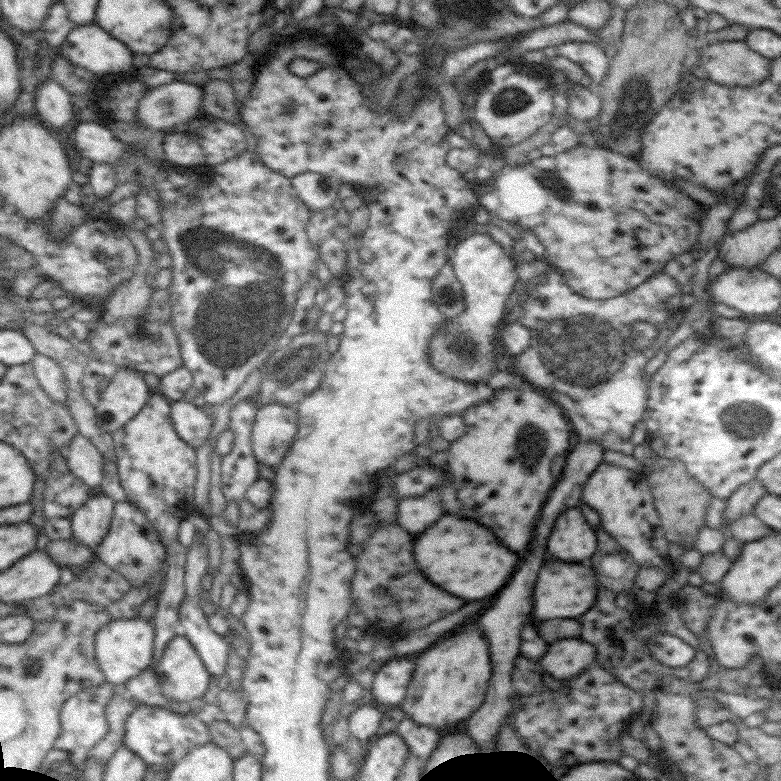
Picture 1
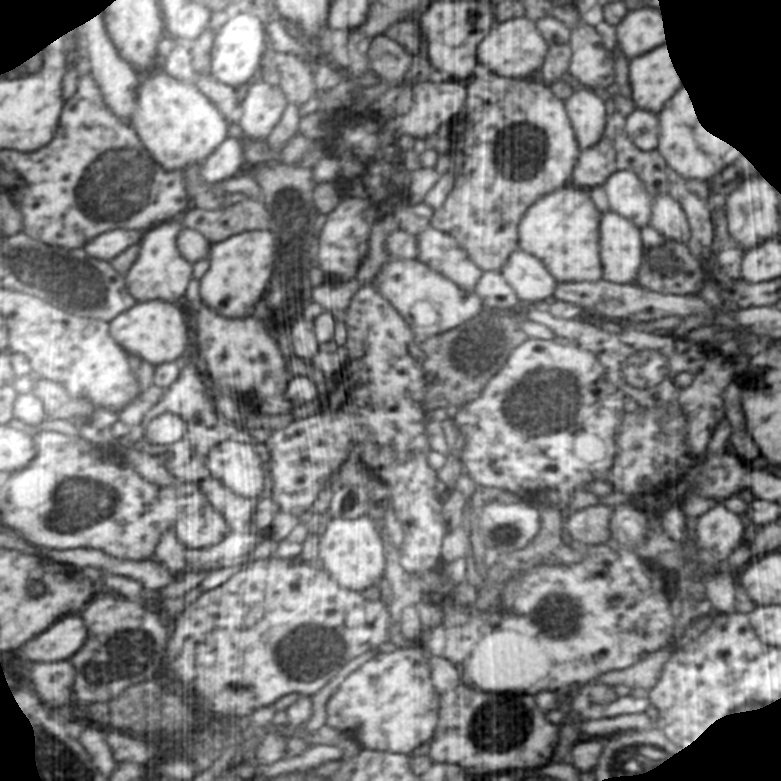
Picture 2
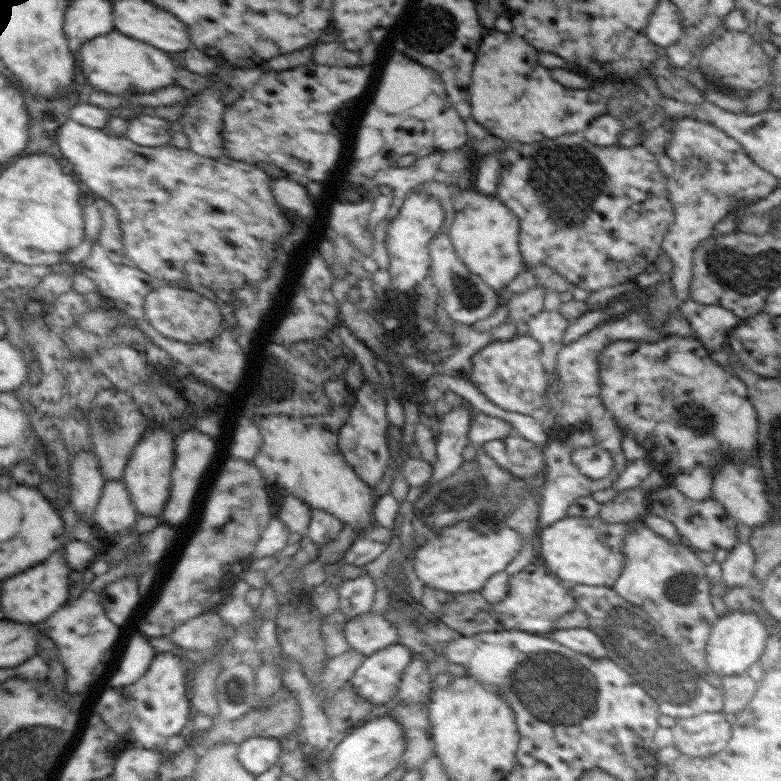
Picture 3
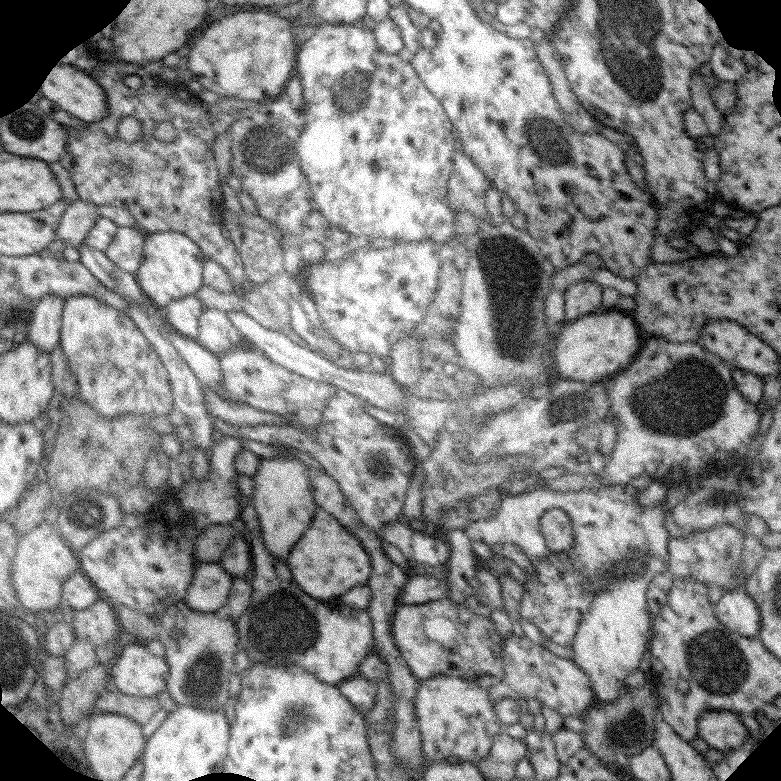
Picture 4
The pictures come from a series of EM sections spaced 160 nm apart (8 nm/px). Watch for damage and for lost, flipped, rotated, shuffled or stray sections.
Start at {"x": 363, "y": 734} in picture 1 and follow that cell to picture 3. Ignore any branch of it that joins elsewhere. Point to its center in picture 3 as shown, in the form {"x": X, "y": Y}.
{"x": 377, "y": 679}

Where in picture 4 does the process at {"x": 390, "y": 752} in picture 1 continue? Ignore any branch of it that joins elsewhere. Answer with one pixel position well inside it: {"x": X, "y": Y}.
{"x": 139, "y": 673}

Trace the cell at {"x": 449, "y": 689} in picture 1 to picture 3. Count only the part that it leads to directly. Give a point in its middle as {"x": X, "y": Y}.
{"x": 477, "y": 736}

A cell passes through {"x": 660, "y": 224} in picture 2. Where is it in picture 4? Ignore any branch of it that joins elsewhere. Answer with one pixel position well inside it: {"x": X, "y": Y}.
{"x": 78, "y": 222}

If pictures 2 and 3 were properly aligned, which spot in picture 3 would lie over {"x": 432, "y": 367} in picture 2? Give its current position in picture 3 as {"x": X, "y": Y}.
{"x": 329, "y": 378}

